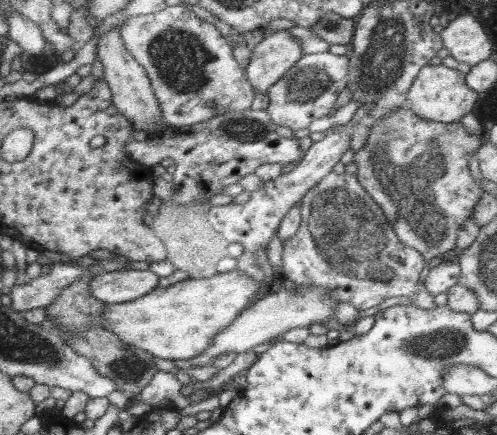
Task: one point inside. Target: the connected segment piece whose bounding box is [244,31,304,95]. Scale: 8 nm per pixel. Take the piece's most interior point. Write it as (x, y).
(273, 56)

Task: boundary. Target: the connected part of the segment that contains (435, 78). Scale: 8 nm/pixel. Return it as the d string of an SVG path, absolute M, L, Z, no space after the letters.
M442 64L423 66L406 94L406 107L430 122L460 122L464 114L474 110L479 95L466 85L465 78L466 73Z

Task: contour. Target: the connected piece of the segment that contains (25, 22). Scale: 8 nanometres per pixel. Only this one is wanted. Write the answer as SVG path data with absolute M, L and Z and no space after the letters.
M18 12L6 16L6 23L8 23L7 35L16 41L24 52L34 56L44 56L46 39L37 24Z

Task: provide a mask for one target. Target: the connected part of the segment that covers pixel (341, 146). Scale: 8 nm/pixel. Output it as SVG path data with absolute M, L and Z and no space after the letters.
M326 134L322 140L313 142L302 158L289 173L282 173L273 181L264 181L262 189L252 193L246 204L226 204L208 208L207 220L223 238L230 243L242 243L244 253L236 260L236 270L254 278L257 282L265 282L264 274L256 267L255 250L262 246L267 248L270 240L278 231L281 221L287 216L289 209L300 202L303 196L318 184L327 174L332 172L335 164L341 161L342 155L348 152L351 136Z

